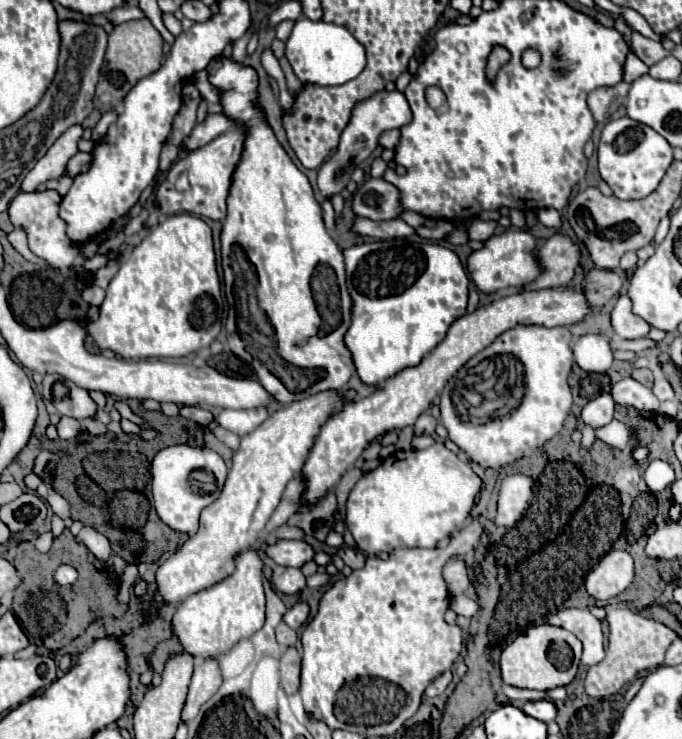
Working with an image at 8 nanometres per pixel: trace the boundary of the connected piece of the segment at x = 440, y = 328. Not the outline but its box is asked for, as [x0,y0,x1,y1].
[343,239,469,385]

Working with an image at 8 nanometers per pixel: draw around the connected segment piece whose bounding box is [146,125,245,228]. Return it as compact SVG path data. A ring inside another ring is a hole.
M235 125L231 131L219 135L217 139L207 143L205 147L189 151L181 159L177 159L171 165L171 169L167 171L165 181L159 183L159 187L155 191L158 205L152 209L146 221L146 226L152 228L158 224L162 215L173 215L173 213L195 213L195 215L203 215L203 217L209 217L209 219L215 219L215 221L223 221L225 215L227 215L225 199L229 195L231 175L233 175L233 171L239 163L241 151L243 151L243 141L245 141L245 127ZM183 171L189 177L191 189L185 191L185 193L179 193L173 185Z

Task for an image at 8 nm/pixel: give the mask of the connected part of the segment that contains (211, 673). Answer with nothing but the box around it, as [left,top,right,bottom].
[181,659,221,723]

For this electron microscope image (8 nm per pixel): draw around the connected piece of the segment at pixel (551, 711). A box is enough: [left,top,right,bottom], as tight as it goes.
[523,699,557,723]

